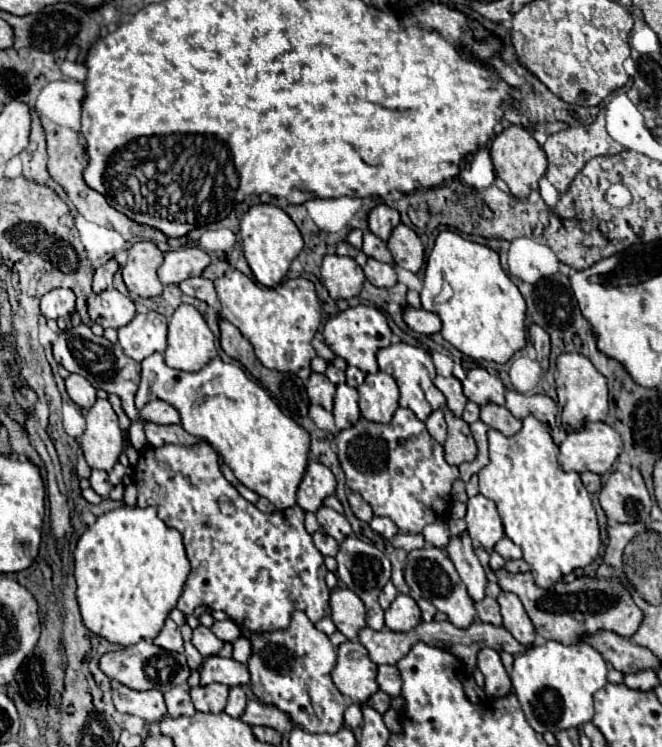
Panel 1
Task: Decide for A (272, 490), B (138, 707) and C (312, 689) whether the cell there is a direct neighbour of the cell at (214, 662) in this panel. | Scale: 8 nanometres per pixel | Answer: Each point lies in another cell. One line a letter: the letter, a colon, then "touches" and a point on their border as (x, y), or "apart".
A: apart
B: apart
C: touches (248, 674)

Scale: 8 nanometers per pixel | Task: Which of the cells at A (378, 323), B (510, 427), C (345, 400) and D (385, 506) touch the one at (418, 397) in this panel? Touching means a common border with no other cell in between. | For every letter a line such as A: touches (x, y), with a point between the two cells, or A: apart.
A: touches (376, 355)
B: apart
C: apart
D: touches (413, 412)

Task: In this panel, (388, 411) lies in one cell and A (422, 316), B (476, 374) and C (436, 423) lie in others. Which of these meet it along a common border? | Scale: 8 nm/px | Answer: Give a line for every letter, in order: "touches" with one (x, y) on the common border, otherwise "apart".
A: apart
B: apart
C: apart

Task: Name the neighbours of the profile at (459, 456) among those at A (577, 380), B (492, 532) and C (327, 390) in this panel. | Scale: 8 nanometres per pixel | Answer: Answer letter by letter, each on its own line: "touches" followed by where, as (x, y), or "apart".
A: apart
B: apart
C: apart

